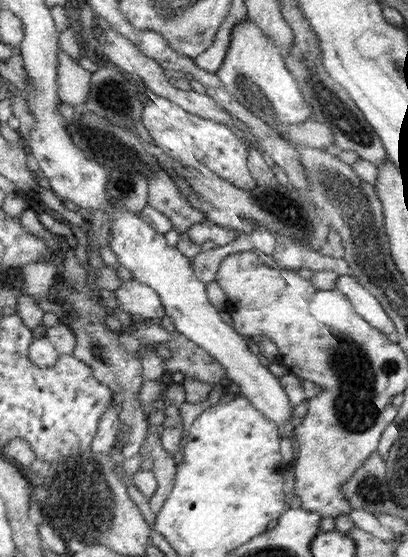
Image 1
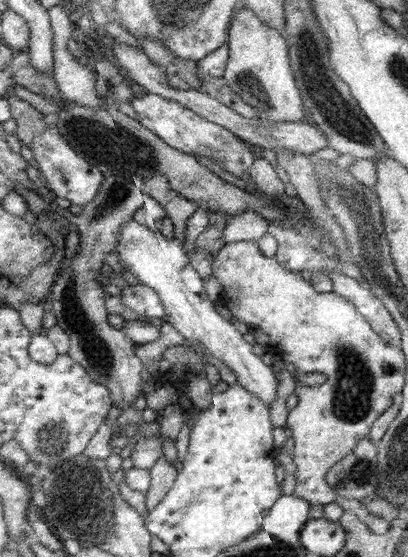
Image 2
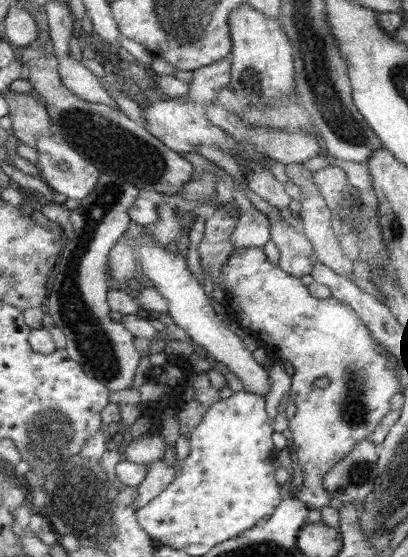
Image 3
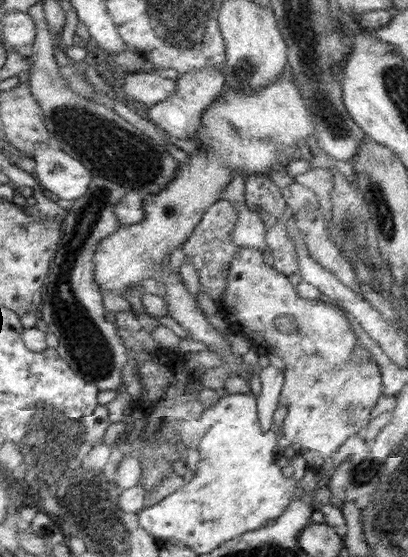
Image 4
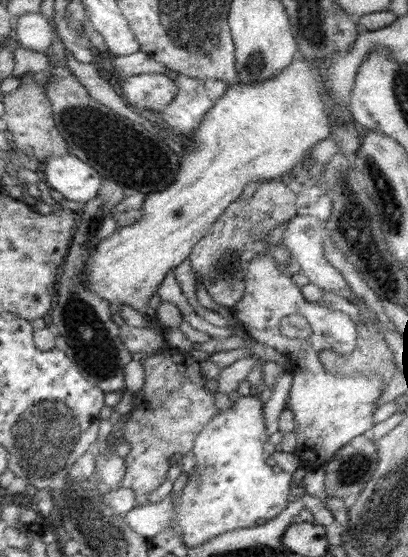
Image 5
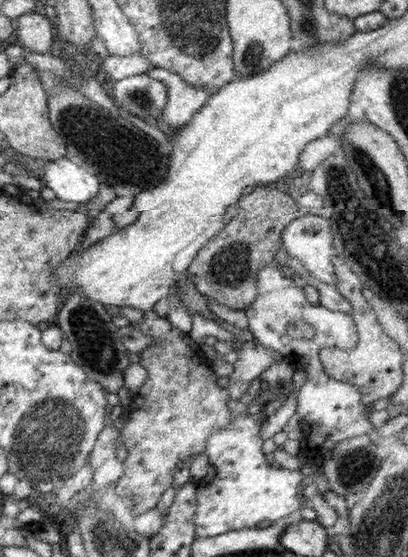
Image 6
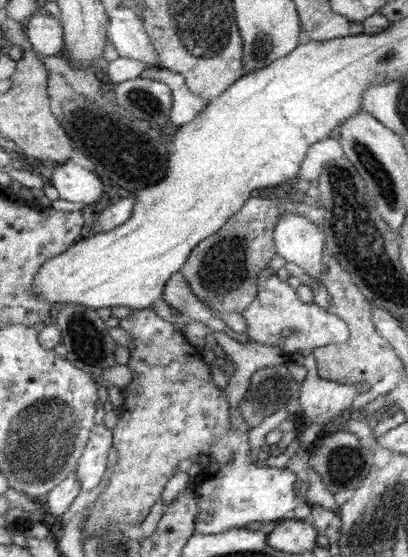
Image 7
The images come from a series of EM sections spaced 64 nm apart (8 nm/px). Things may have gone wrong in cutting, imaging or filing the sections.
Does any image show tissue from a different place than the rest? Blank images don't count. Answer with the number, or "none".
none

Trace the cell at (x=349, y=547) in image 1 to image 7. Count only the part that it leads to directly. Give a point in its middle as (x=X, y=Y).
(x=294, y=538)

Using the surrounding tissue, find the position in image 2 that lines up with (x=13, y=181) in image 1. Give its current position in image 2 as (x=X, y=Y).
(x=11, y=180)

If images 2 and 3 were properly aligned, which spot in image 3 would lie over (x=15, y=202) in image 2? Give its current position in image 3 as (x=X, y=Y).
(x=13, y=197)

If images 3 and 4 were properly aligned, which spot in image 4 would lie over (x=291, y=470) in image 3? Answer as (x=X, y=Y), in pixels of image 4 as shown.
(x=299, y=471)

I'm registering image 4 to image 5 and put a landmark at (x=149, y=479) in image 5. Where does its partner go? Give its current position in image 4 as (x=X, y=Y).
(x=157, y=480)

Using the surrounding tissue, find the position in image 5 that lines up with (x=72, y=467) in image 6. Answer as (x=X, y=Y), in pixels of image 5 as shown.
(x=67, y=467)

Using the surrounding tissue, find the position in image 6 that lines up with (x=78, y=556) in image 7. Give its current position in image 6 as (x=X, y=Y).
(x=83, y=556)

